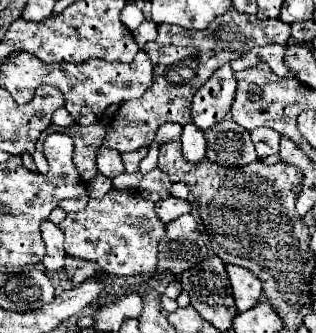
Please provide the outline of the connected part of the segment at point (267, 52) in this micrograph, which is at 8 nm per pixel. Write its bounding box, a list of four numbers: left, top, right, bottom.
[232,44,290,76]

